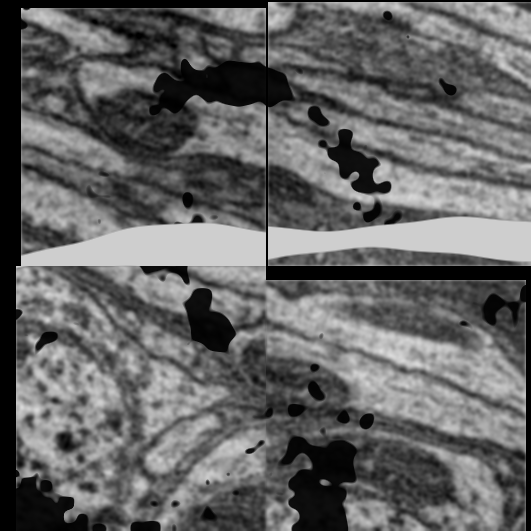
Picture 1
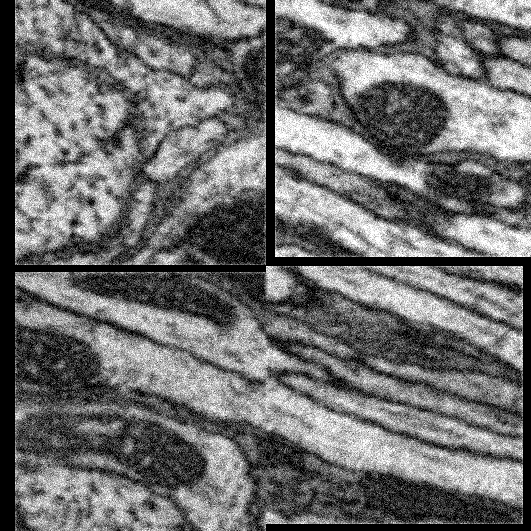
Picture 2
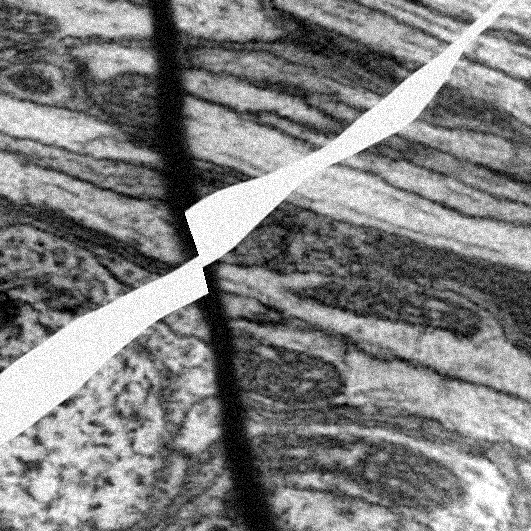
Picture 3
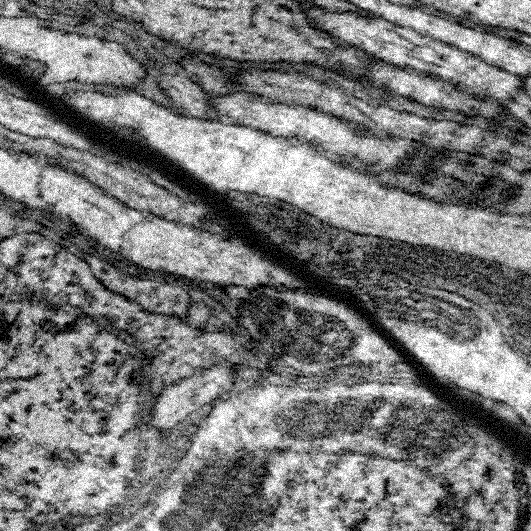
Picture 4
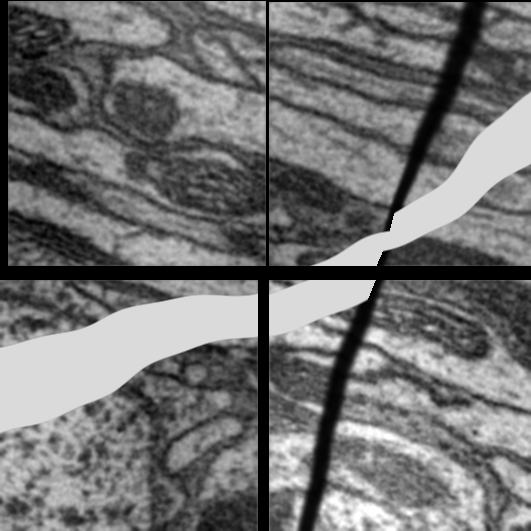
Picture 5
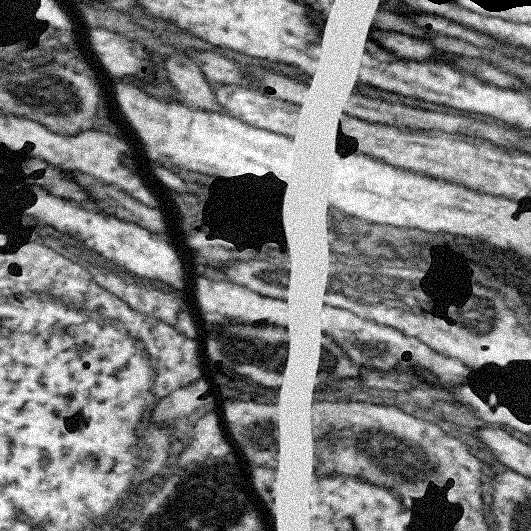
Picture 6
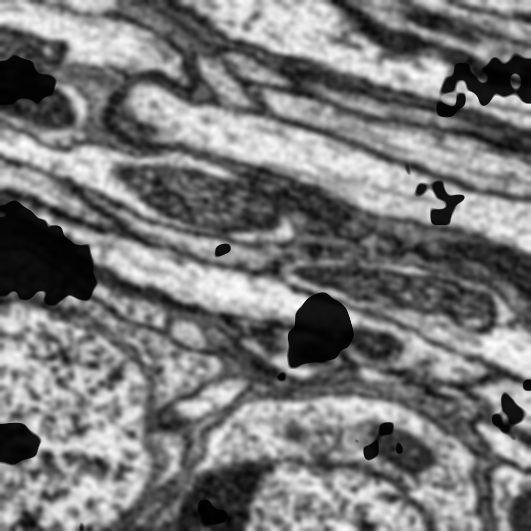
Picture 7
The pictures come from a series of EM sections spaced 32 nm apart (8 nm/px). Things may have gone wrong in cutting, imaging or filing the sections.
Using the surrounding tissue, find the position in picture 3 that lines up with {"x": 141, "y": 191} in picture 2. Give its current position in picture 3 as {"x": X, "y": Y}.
{"x": 164, "y": 468}

